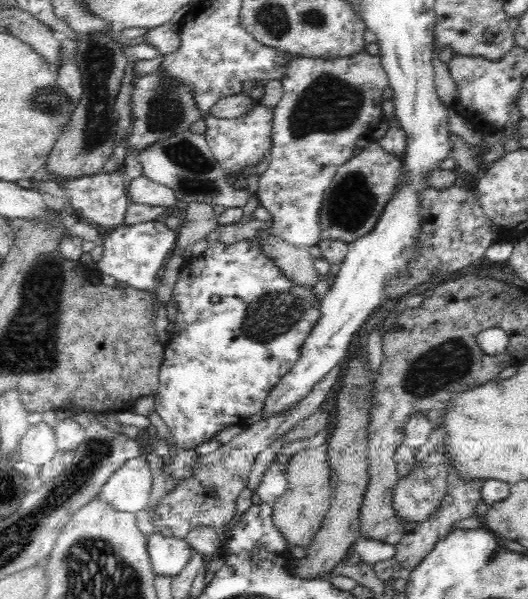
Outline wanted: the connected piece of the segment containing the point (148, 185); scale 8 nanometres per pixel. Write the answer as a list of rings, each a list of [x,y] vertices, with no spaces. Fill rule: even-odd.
[[[140,175],[130,181],[127,188],[133,205],[160,206],[174,209],[176,197],[168,187],[156,184],[146,176]]]

